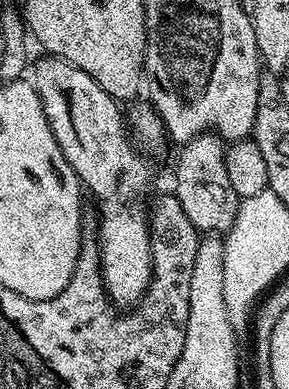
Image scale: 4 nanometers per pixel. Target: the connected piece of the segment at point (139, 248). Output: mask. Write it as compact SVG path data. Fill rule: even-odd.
M49 55L43 58L33 66L32 84L42 101L58 149L62 149L87 194L89 191L96 198L100 210L98 242L104 291L117 308L131 309L139 303L152 280L152 235L148 224L156 171L136 152L137 144L130 138L125 120L123 123L120 119L117 100L88 73L64 59Z

